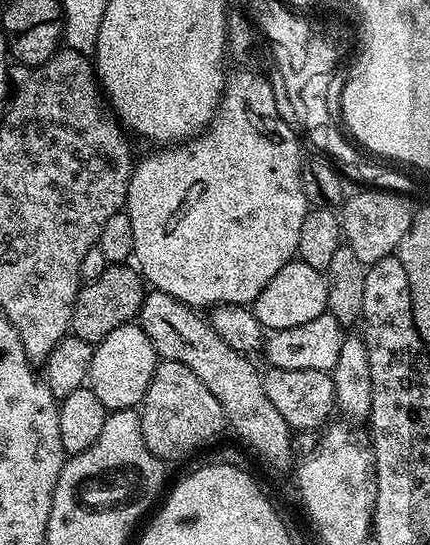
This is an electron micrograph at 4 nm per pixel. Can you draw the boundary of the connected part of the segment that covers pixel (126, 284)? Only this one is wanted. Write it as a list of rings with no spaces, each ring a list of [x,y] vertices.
[[[127,263],[108,264],[101,279],[86,282],[80,288],[73,307],[70,332],[93,347],[98,345],[109,331],[117,331],[117,327],[130,325],[138,318],[144,292],[145,282],[138,268]]]

